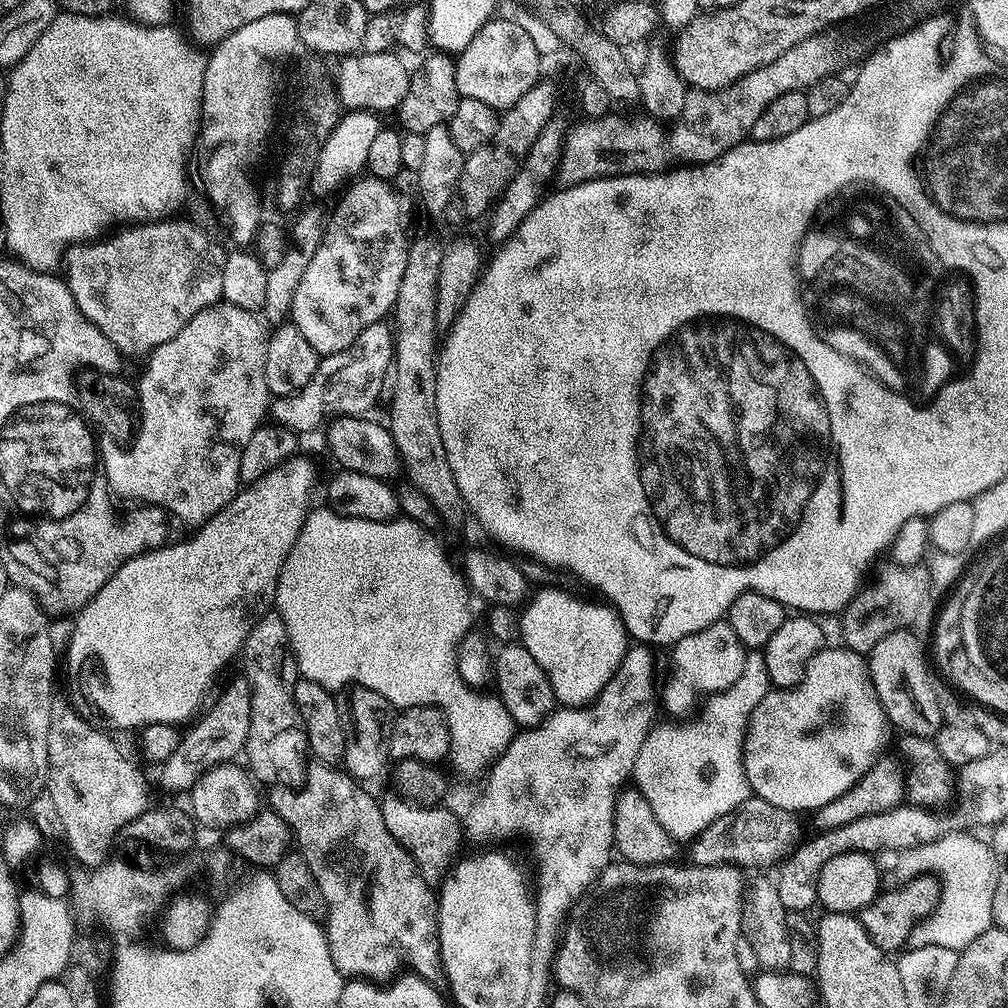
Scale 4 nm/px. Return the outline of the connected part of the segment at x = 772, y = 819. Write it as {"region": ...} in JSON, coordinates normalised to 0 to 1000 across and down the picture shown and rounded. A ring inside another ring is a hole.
{"region":[[[744,792],[724,808],[716,808],[716,812],[704,815],[700,823],[687,830],[682,838],[682,852],[692,859],[729,857],[735,863],[758,863],[761,857],[769,858],[779,848],[778,840],[785,835],[786,828],[790,825],[790,817],[786,813],[789,813],[784,812],[784,807],[780,804],[764,800],[764,796],[759,794]]]}

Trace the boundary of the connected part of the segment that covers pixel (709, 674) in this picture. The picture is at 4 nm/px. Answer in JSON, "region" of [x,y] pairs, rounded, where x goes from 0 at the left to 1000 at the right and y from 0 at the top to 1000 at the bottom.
{"region":[[[721,617],[705,619],[684,631],[678,631],[671,639],[666,640],[667,664],[663,667],[663,676],[657,683],[659,702],[667,710],[679,710],[687,701],[693,699],[696,692],[707,690],[732,677],[740,644],[728,625]]]}

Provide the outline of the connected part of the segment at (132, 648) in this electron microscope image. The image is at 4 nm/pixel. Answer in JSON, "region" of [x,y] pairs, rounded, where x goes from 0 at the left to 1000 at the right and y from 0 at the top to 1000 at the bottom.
{"region":[[[301,450],[289,452],[285,459],[278,460],[268,470],[264,470],[255,480],[247,480],[241,486],[235,487],[230,493],[230,499],[214,508],[197,521],[188,536],[179,536],[176,540],[168,539],[166,542],[143,547],[138,552],[129,553],[112,571],[100,579],[94,591],[78,604],[71,621],[71,636],[65,646],[67,653],[67,667],[71,675],[83,686],[83,690],[112,718],[115,722],[132,722],[138,724],[149,718],[166,718],[175,720],[178,714],[183,714],[198,698],[202,686],[210,679],[210,674],[229,657],[239,650],[244,633],[254,619],[256,612],[267,606],[268,600],[274,594],[274,582],[282,564],[284,554],[289,550],[292,538],[302,521],[302,514],[308,507],[306,491],[310,488],[310,479],[313,476],[313,468],[310,460]]]}

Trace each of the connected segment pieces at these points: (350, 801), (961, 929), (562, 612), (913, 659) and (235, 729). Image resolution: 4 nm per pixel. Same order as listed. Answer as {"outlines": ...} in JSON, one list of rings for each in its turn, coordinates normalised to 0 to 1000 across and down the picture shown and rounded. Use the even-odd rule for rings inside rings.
{"outlines":[[[[312,756],[307,759],[302,777],[297,782],[267,781],[265,783],[266,790],[264,786],[264,798],[269,805],[275,806],[286,816],[286,824],[290,826],[293,840],[304,851],[304,859],[308,859],[308,867],[312,867],[312,871],[315,875],[315,883],[319,883],[319,891],[323,895],[323,903],[325,904],[323,910],[325,941],[327,942],[327,950],[331,954],[331,958],[336,962],[338,968],[342,970],[366,970],[368,973],[373,974],[390,967],[389,960],[393,960],[397,956],[397,940],[409,952],[415,951],[416,948],[432,949],[436,945],[437,930],[433,924],[435,889],[431,884],[430,878],[422,877],[419,867],[415,867],[413,856],[409,854],[404,843],[389,830],[387,823],[383,823],[383,815],[379,815],[379,804],[377,803],[374,791],[372,789],[369,791],[361,782],[364,781],[351,776],[349,771],[336,761]]],[[[941,824],[916,842],[917,857],[921,860],[918,862],[929,866],[934,876],[934,888],[929,903],[915,919],[916,936],[944,940],[951,944],[985,920],[985,893],[992,870],[992,859],[983,838],[977,832],[974,834],[962,828],[965,826],[953,824]]],[[[540,581],[535,585],[537,587],[532,592],[529,590],[519,600],[520,607],[518,603],[515,608],[516,635],[520,643],[526,645],[526,649],[530,649],[530,657],[534,657],[534,661],[538,661],[542,673],[546,673],[546,681],[557,699],[586,698],[595,689],[601,677],[605,677],[605,673],[613,665],[620,647],[625,642],[625,632],[619,626],[619,619],[612,611],[610,603],[602,598],[586,599],[583,595],[574,595],[573,592],[559,587],[556,581]]],[[[892,626],[875,633],[859,651],[861,670],[865,673],[869,691],[877,701],[878,711],[884,717],[886,714],[894,722],[894,727],[925,732],[938,715],[933,703],[931,683],[925,680],[925,675],[921,672],[921,655],[917,652],[917,643],[907,627]]],[[[245,674],[230,675],[222,683],[222,688],[210,698],[210,703],[188,724],[178,731],[173,748],[158,763],[159,774],[171,786],[186,787],[192,776],[204,764],[214,758],[224,758],[235,753],[242,745],[242,737],[248,728],[248,692],[250,686]]]]}

